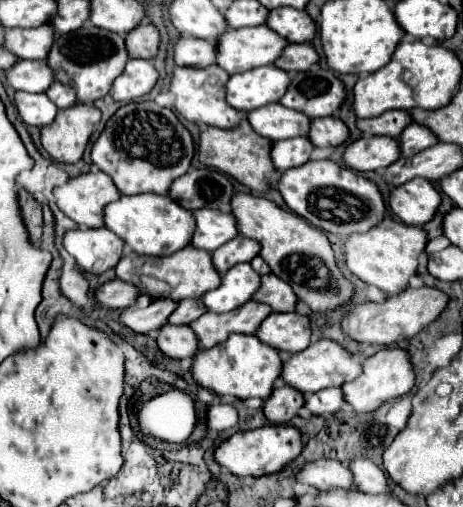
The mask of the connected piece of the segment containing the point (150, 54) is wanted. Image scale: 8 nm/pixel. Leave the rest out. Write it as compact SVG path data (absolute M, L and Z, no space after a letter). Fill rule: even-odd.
M145 22L139 28L131 30L131 34L125 38L125 42L127 42L127 50L129 50L131 58L153 60L159 52L161 34L153 24Z

